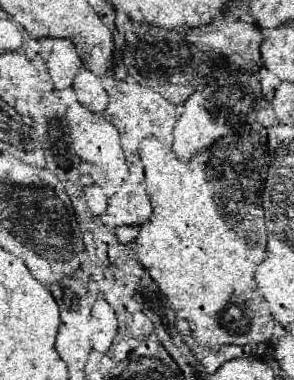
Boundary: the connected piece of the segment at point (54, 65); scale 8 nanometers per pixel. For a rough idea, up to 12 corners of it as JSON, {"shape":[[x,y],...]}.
{"shape":[[53,39],[47,69],[57,89],[71,87],[79,65],[69,39]]}

